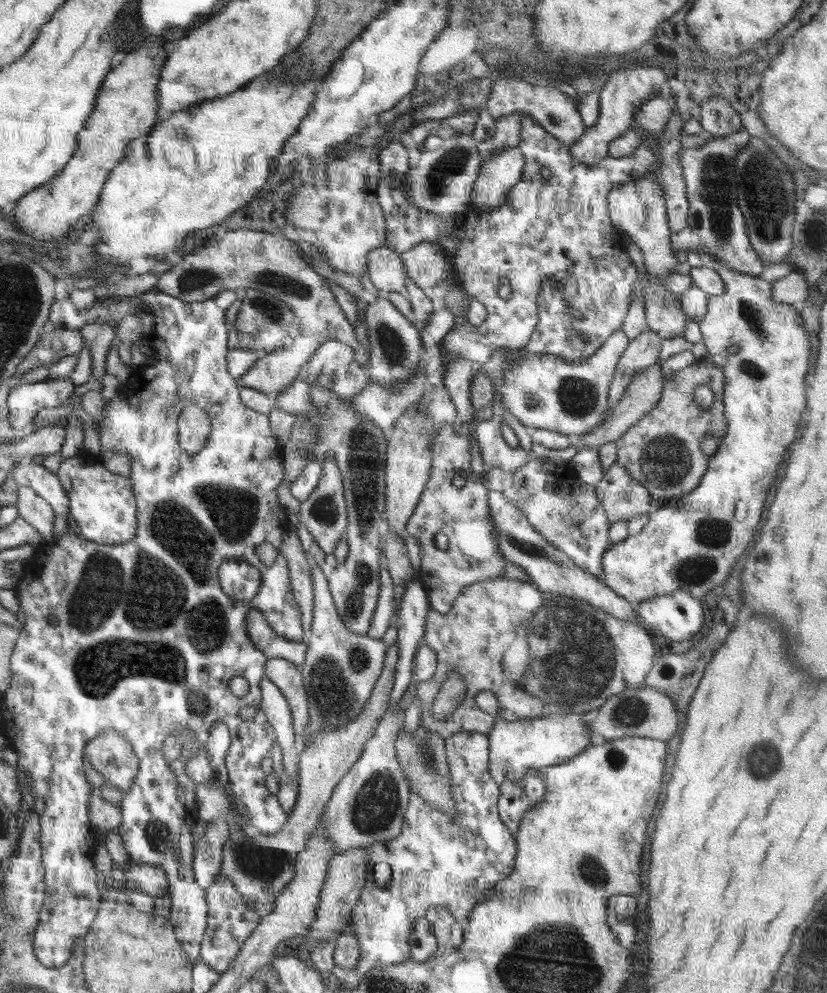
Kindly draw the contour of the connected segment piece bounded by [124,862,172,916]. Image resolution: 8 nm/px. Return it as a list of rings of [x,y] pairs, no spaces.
[[[129,863],[125,868],[126,889],[155,897],[154,913],[168,916],[171,912],[169,884],[166,873],[158,865]]]

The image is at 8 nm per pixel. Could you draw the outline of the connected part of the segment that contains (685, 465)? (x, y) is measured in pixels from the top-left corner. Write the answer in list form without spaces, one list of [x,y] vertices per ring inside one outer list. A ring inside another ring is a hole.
[[[708,359],[697,360],[693,365],[675,372],[672,380],[663,384],[660,400],[650,409],[637,424],[630,427],[622,437],[614,441],[617,449],[617,464],[623,466],[627,473],[650,492],[654,510],[666,506],[692,493],[698,487],[708,468],[708,454],[700,450],[703,436],[712,436],[719,443],[728,433],[727,418],[724,414],[724,371],[716,363]],[[707,386],[714,392],[714,402],[708,407],[701,407],[694,398],[695,388]]]

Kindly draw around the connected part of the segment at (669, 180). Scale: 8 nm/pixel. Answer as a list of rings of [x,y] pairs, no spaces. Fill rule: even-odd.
[[[519,112],[521,114],[521,129],[519,132],[519,149],[522,151],[523,157],[525,158],[525,163],[523,166],[523,173],[521,174],[521,179],[512,186],[510,194],[507,197],[507,201],[498,205],[495,209],[487,211],[477,211],[472,210],[470,212],[456,213],[454,216],[439,217],[437,214],[428,212],[418,208],[415,204],[412,204],[405,194],[405,172],[410,168],[408,166],[408,151],[407,148],[401,143],[391,142],[383,143],[382,149],[378,152],[379,168],[381,169],[381,176],[379,177],[379,187],[377,188],[377,201],[379,206],[382,209],[382,212],[385,216],[385,235],[386,235],[386,244],[390,250],[402,254],[408,249],[411,249],[413,246],[421,244],[423,241],[431,241],[440,246],[448,255],[449,261],[451,263],[452,270],[455,272],[455,279],[465,292],[467,292],[469,300],[478,300],[480,304],[484,305],[487,312],[487,318],[480,326],[472,325],[471,323],[464,323],[463,325],[456,325],[453,328],[453,322],[455,318],[453,312],[450,309],[447,309],[446,306],[442,310],[434,311],[432,314],[429,314],[428,322],[423,326],[423,329],[420,331],[421,339],[423,342],[424,352],[433,351],[438,346],[438,342],[441,342],[445,338],[445,352],[449,354],[449,358],[465,358],[466,360],[475,360],[481,364],[488,362],[488,359],[500,349],[511,349],[511,352],[507,354],[505,358],[505,370],[509,369],[512,365],[519,363],[528,353],[532,354],[547,354],[554,357],[560,357],[564,360],[570,362],[578,362],[581,360],[586,360],[588,357],[592,356],[603,344],[606,342],[606,339],[618,329],[622,329],[622,322],[624,322],[624,317],[628,312],[628,307],[631,302],[631,288],[634,281],[637,279],[637,271],[635,266],[631,261],[630,256],[627,252],[622,250],[618,244],[618,238],[616,238],[616,233],[614,232],[614,225],[609,217],[609,204],[607,201],[608,193],[617,185],[622,185],[623,183],[628,182],[638,182],[642,180],[651,168],[655,168],[655,182],[658,183],[660,187],[663,199],[666,201],[667,208],[667,223],[669,229],[674,232],[680,232],[688,226],[688,215],[689,215],[689,202],[687,199],[686,192],[686,183],[684,182],[682,167],[681,167],[681,150],[683,149],[681,137],[684,135],[682,128],[684,125],[684,120],[680,116],[672,116],[668,118],[668,122],[664,125],[664,128],[661,130],[662,136],[660,136],[660,158],[654,155],[654,151],[650,148],[650,142],[654,142],[654,138],[642,127],[638,127],[636,132],[641,136],[641,142],[630,154],[629,156],[614,158],[614,157],[604,157],[595,167],[588,165],[580,164],[577,160],[571,155],[569,146],[558,142],[557,138],[554,138],[549,132],[546,132],[539,123],[534,120],[530,115],[525,114],[524,112]],[[549,168],[550,176],[547,179],[542,179],[541,169]],[[556,272],[562,272],[566,274],[565,281],[562,281],[560,286],[557,286],[557,283],[553,279],[553,275]],[[502,282],[508,282],[510,284],[512,296],[508,299],[501,298],[498,295],[498,287]],[[568,305],[574,307],[576,310],[579,310],[582,313],[583,318],[575,318],[570,311],[568,311]]]

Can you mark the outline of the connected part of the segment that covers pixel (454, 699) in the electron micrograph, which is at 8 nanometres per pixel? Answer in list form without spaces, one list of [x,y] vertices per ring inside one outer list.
[[[456,670],[447,673],[447,679],[432,705],[432,718],[445,721],[454,714],[455,708],[464,700],[466,685]]]

